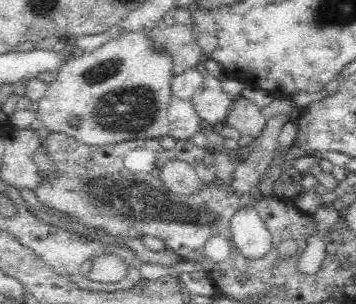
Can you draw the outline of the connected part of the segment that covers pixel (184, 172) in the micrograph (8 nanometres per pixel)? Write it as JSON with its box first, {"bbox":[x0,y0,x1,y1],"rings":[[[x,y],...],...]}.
{"bbox":[159,160,204,195],"rings":[[[171,160],[162,167],[159,178],[176,195],[190,195],[204,187],[200,176],[183,160]]]}

